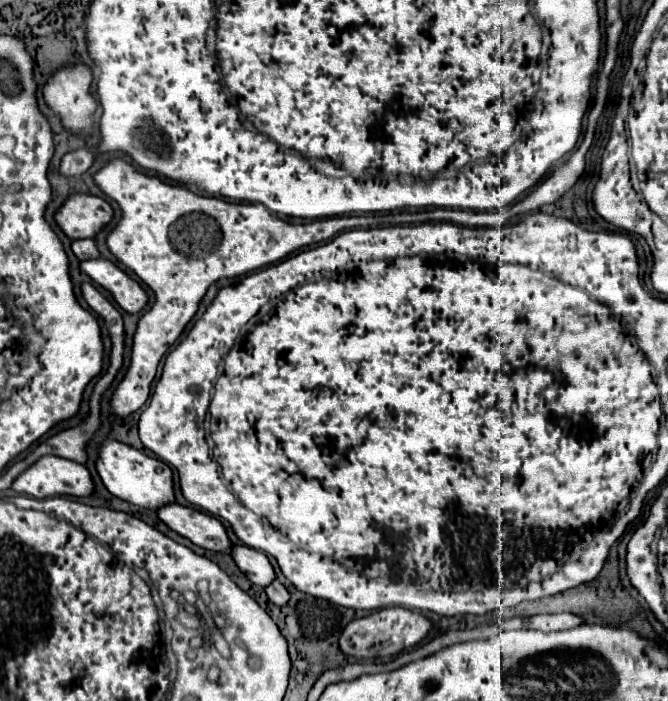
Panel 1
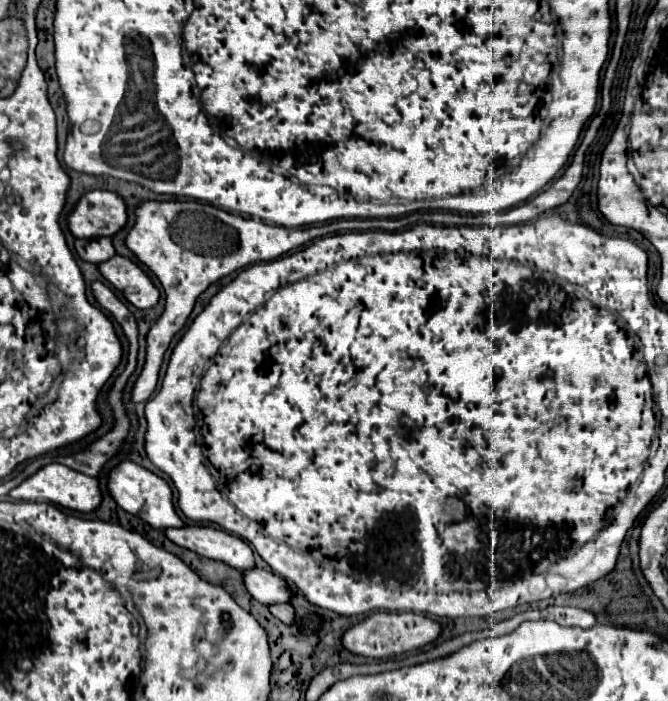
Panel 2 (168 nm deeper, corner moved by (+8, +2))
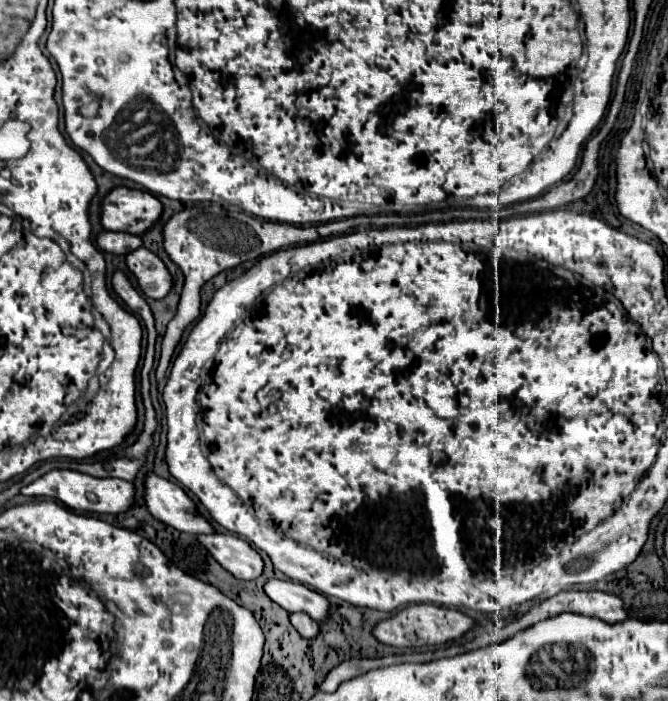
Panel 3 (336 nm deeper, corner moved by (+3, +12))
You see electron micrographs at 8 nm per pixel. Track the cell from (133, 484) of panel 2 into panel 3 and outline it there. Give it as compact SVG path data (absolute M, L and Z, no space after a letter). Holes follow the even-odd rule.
M147 472L143 486L147 510L157 520L189 534L213 532L213 526L205 518L199 518L193 500L175 482Z

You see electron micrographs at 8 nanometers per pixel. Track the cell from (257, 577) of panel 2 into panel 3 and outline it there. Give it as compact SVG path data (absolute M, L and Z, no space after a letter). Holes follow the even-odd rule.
M271 578L265 582L263 590L273 602L283 606L287 612L309 612L309 616L317 622L321 622L329 612L327 598L307 588L305 584Z

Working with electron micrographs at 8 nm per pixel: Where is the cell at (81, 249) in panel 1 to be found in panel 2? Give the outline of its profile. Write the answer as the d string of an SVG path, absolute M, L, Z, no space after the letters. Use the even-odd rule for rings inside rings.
M92 238L92 240L76 240L74 244L76 254L92 264L102 264L106 260L110 260L116 250L112 244L112 238Z

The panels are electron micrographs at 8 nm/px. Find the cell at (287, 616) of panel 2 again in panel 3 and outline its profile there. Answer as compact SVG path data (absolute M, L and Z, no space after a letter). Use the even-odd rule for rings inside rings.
M293 612L293 614L289 614L289 620L301 632L301 636L313 638L317 634L317 626L319 624L309 614L305 614L305 612Z

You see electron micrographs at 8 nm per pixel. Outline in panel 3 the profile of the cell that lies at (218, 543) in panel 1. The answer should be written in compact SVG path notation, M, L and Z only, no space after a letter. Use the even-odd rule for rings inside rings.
M199 534L197 540L209 550L209 554L235 578L255 580L263 572L263 560L259 552L243 538L235 534Z

